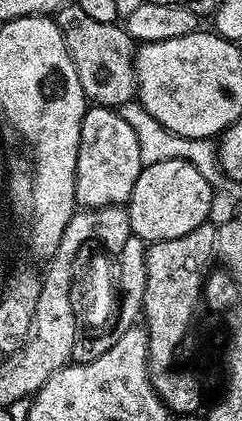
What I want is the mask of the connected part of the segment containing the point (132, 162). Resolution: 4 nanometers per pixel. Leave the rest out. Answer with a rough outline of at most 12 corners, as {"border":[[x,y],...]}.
{"border":[[91,105],[80,124],[76,203],[130,201],[142,171],[136,132]]}

